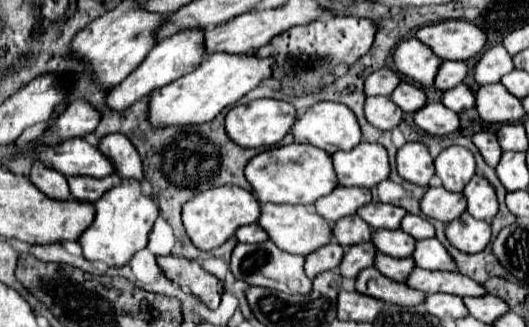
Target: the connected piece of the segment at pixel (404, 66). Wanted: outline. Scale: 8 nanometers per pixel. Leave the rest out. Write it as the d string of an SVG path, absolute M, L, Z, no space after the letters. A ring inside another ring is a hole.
M408 38L396 46L392 62L394 62L394 70L398 74L402 74L422 86L432 86L434 76L442 64L442 58L434 56L434 52L428 50L428 46L420 44L420 40Z

